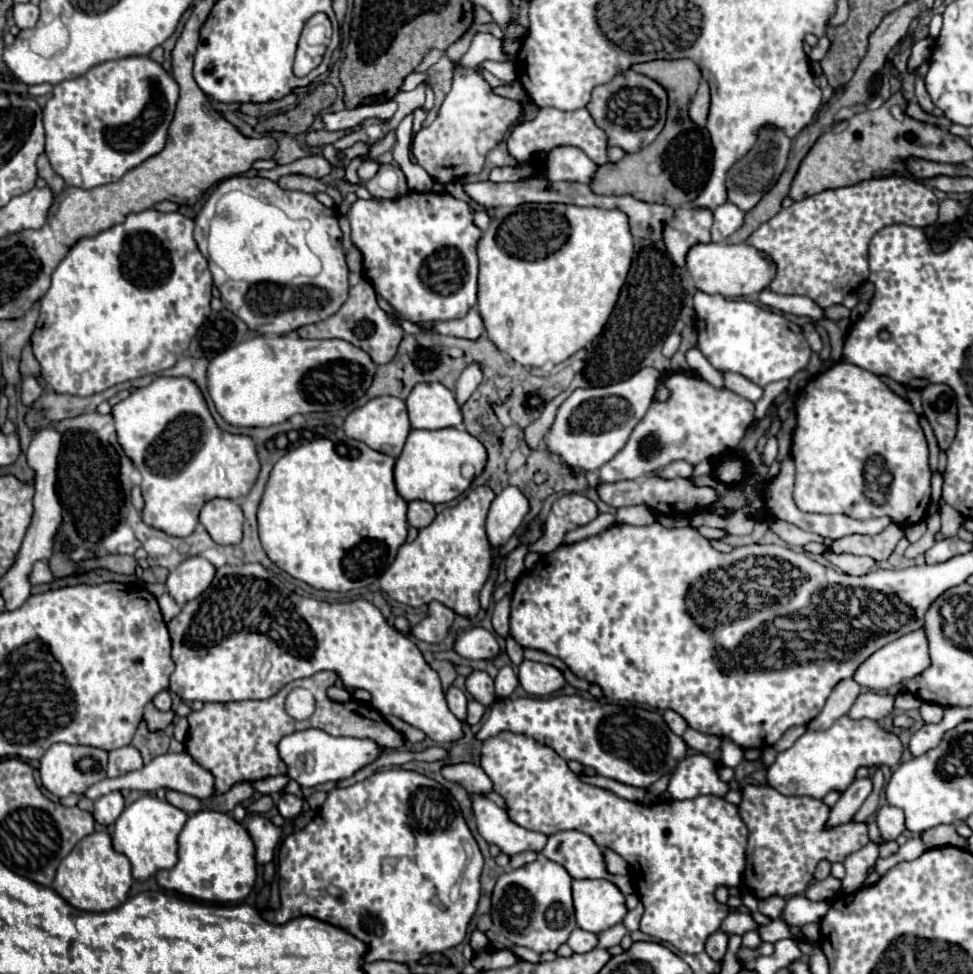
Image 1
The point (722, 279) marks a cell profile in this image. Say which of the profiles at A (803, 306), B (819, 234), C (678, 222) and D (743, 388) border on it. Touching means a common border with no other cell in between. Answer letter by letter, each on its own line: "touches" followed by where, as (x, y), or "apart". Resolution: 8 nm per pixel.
A: touches (761, 290)
B: touches (768, 256)
C: touches (690, 247)
D: apart

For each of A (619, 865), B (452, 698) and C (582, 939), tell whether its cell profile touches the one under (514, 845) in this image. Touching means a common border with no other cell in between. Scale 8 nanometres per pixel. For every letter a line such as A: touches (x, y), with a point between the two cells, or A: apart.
A: apart
B: apart
C: apart

